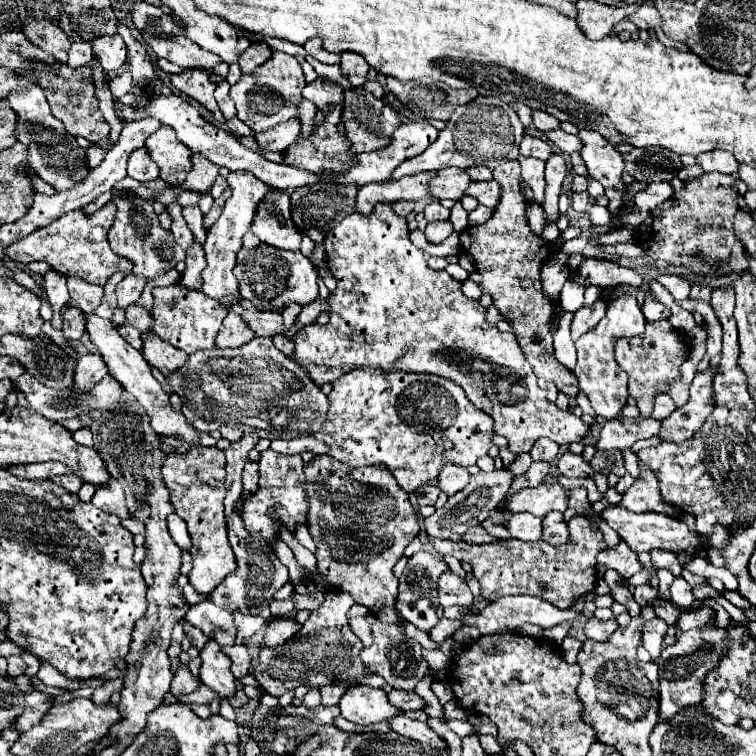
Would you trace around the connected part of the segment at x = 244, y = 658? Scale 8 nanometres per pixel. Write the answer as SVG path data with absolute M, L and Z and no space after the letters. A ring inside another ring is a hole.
M228 645L228 647L222 647L222 651L232 661L232 673L234 673L234 677L240 679L240 677L250 673L250 653L248 653L246 645Z

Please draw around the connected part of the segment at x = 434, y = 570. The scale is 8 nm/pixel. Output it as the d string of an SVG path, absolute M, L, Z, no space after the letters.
M418 551L414 553L410 559L408 559L408 565L404 569L404 573L400 575L400 585L398 585L398 595L396 595L396 603L394 607L398 609L398 613L402 613L402 619L414 623L418 629L422 631L428 631L430 627L434 627L438 623L438 617L436 617L436 607L438 607L438 577L448 571L450 567L444 563L444 559L436 557L436 555L430 555L426 551Z

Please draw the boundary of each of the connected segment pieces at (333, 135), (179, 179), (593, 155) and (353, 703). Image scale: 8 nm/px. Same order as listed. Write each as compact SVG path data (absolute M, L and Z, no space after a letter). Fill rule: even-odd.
M302 99L298 105L296 117L300 119L302 129L300 129L298 139L290 143L284 151L286 165L306 169L314 175L340 175L358 163L358 155L350 151L350 141L346 139L346 135L342 135L338 127L328 121L316 121L316 105L312 105L312 101Z
M162 125L146 139L146 147L160 167L160 179L170 185L182 185L192 169L192 151L178 141L174 129Z
M578 131L578 137L584 145L580 157L586 163L588 175L600 181L604 187L620 189L626 195L626 199L630 199L630 195L626 193L626 183L620 181L624 161L616 147L604 141L604 137L598 131Z
M352 685L338 701L342 717L358 725L374 725L380 721L388 721L388 717L400 715L394 705L388 705L386 693L382 689L374 689L368 685Z

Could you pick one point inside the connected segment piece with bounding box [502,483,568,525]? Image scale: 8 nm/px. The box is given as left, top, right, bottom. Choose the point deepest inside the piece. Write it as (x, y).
(540, 500)

